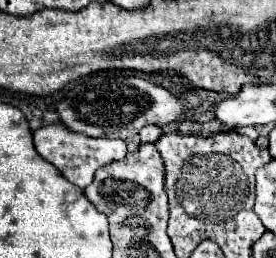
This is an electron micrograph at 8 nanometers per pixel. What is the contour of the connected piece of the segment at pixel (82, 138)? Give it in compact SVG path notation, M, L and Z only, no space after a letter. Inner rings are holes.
M49 125L49 127L37 129L33 133L33 141L35 141L37 153L45 161L53 163L63 173L65 179L69 179L73 185L77 185L81 189L85 189L93 181L93 173L99 167L103 167L105 163L111 163L115 159L121 159L127 153L127 145L121 139L107 139L107 137L93 139L93 137L87 137L81 133L73 133L63 125Z

